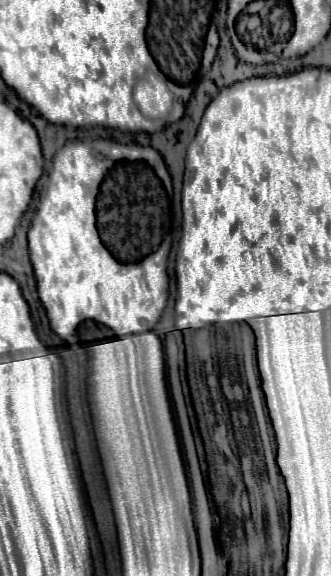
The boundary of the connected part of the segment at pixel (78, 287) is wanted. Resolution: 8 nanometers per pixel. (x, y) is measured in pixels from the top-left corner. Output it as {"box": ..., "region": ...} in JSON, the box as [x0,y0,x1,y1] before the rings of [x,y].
{"box":[29,138,173,342],"region":[[[102,138],[89,142],[80,139],[65,140],[63,146],[59,148],[59,152],[53,154],[53,158],[51,158],[47,181],[36,187],[40,202],[32,219],[31,228],[29,228],[29,254],[31,254],[35,278],[39,282],[37,284],[39,298],[49,314],[51,328],[67,342],[71,342],[71,334],[73,334],[73,342],[77,340],[77,328],[85,320],[105,324],[107,328],[111,328],[115,332],[115,336],[147,332],[149,328],[153,328],[159,322],[159,316],[167,304],[169,296],[167,259],[171,250],[169,232],[165,232],[165,236],[161,236],[161,242],[157,242],[157,246],[151,254],[147,254],[139,262],[125,262],[123,264],[123,262],[115,260],[115,256],[103,246],[99,230],[97,230],[95,200],[99,194],[99,186],[101,186],[107,170],[111,168],[111,164],[119,162],[119,160],[145,162],[145,166],[153,170],[157,180],[161,180],[163,190],[171,194],[171,190],[173,190],[171,176],[169,176],[167,166],[157,150],[153,150],[151,146],[119,144],[111,139]]]}

